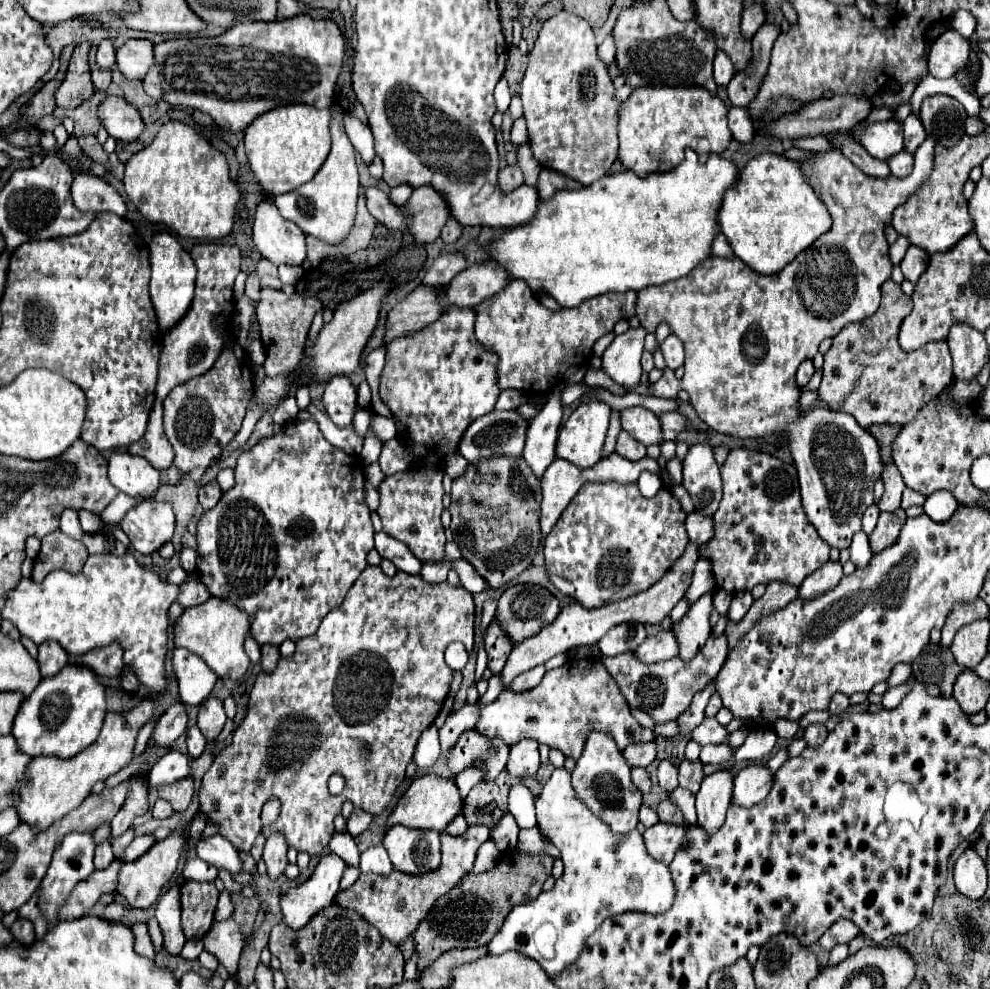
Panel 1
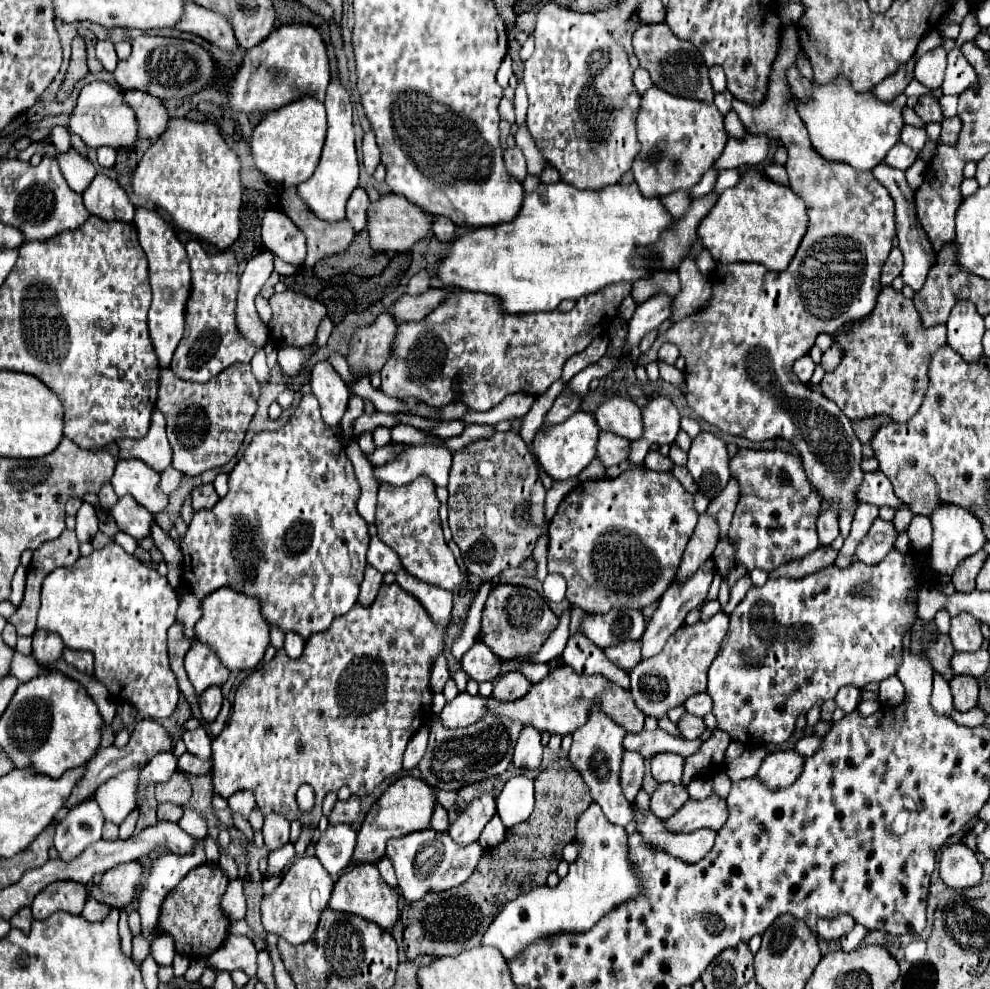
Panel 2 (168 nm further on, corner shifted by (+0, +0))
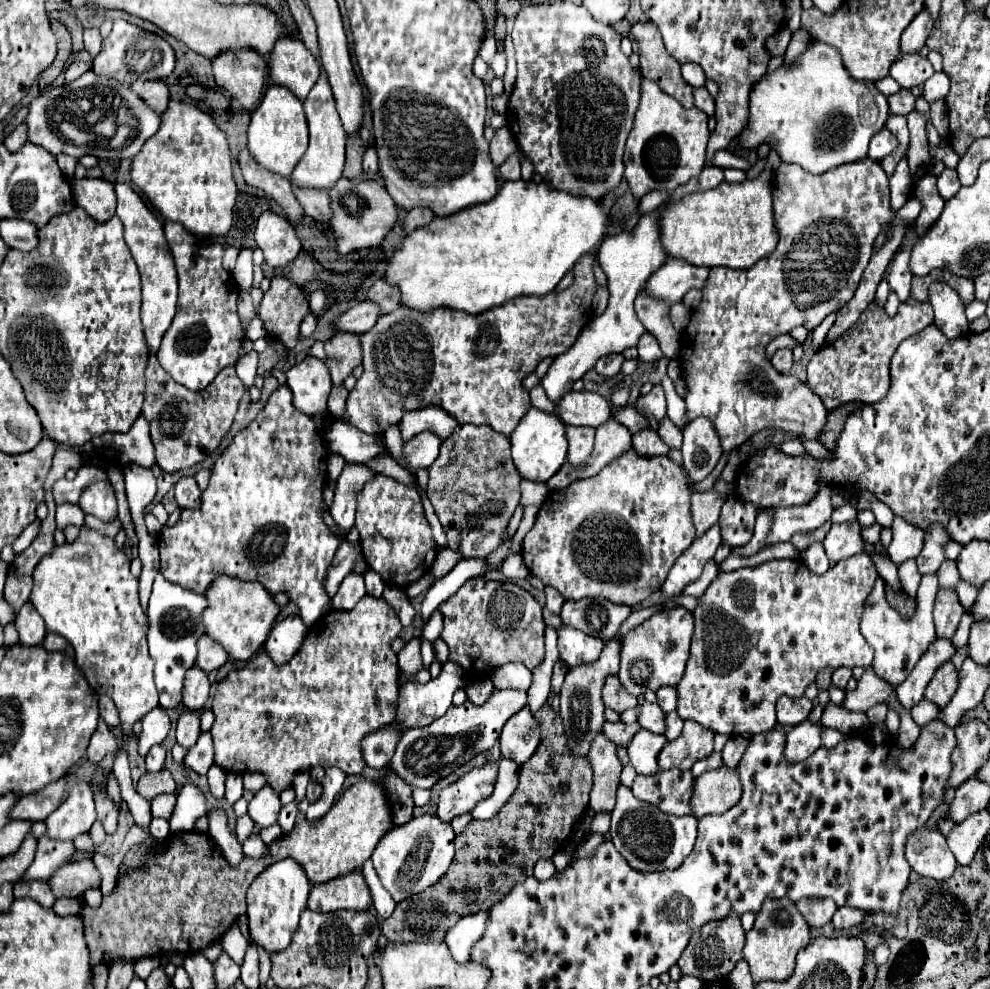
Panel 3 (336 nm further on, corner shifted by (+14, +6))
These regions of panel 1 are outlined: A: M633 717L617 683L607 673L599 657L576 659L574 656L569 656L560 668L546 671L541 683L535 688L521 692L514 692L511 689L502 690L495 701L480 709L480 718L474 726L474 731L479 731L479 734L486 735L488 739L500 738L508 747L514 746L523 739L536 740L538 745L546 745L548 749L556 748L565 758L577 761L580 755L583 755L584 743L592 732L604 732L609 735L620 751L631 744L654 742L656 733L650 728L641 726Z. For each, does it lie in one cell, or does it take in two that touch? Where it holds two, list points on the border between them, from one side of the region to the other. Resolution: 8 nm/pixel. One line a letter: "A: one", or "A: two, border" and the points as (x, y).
A: one

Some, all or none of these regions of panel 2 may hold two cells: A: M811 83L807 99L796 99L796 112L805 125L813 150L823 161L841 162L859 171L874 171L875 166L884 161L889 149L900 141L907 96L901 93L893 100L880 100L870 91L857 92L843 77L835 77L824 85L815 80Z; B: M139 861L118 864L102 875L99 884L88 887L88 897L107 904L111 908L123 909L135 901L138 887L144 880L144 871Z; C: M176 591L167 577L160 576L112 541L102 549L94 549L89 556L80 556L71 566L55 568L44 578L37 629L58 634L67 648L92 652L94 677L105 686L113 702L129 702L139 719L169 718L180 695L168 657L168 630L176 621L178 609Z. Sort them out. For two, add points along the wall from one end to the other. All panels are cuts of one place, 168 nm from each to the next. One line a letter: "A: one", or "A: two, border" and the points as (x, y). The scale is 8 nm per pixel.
A: one
B: one
C: one

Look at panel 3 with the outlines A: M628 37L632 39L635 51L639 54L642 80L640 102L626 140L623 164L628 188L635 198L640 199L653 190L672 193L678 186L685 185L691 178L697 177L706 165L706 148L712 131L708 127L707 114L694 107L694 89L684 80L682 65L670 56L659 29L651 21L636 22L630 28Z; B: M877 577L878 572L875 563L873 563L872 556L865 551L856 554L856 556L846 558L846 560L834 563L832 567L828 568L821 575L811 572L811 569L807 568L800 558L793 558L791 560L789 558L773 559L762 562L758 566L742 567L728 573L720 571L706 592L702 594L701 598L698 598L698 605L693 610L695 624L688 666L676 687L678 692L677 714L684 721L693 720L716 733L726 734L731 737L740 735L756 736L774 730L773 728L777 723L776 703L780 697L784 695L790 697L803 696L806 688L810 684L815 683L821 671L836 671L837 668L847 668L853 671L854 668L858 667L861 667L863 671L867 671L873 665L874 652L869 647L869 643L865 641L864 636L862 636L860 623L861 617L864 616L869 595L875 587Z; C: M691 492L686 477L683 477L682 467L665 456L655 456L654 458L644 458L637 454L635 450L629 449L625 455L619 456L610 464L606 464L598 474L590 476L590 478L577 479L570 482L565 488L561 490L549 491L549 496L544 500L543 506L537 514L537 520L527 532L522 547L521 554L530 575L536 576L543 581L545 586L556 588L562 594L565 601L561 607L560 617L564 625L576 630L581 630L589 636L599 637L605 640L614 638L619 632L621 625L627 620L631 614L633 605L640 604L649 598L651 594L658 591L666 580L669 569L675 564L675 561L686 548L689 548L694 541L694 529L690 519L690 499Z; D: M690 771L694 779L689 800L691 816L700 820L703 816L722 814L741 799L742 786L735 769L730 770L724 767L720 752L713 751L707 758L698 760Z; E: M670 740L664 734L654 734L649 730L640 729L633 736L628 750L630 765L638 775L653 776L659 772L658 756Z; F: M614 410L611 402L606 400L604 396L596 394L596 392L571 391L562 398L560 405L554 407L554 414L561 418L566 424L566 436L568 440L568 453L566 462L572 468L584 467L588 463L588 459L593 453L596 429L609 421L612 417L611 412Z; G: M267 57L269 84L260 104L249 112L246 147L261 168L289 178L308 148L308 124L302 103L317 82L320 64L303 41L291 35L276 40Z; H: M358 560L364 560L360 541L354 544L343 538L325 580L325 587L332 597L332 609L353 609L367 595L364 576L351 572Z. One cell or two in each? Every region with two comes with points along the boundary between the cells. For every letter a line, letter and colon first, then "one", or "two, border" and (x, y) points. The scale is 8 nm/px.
A: two, border (642, 78), (652, 79), (684, 107), (694, 107)
B: one
C: two, border (566, 601), (601, 596), (630, 607)
D: two, border (723, 767), (704, 771), (694, 779)
E: one
F: two, border (566, 425), (589, 425), (595, 429)
G: two, border (269, 84), (287, 87), (302, 102)
H: two, border (350, 571), (340, 582), (333, 596)

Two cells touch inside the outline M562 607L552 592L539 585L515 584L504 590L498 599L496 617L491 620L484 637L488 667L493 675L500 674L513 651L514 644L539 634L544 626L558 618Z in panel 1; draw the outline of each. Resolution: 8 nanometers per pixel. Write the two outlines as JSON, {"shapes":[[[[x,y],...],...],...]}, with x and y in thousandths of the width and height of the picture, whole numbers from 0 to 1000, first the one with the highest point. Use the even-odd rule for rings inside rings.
{"shapes":[[[[520,590],[509,597],[503,606],[501,626],[509,640],[513,641],[518,651],[544,641],[549,633],[556,632],[564,625],[568,614],[558,599],[544,592]]],[[[501,624],[496,627],[491,640],[489,655],[492,659],[493,674],[498,683],[505,681],[518,658],[519,651],[505,634]]]]}

